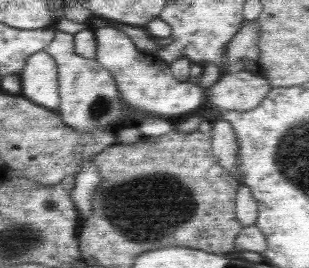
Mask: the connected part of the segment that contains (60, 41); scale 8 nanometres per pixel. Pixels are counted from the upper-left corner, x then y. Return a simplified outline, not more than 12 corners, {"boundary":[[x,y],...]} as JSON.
{"boundary":[[56,35],[43,50],[57,65],[64,124],[82,132],[142,120],[151,135],[175,124],[136,116],[119,101],[112,73]]}

